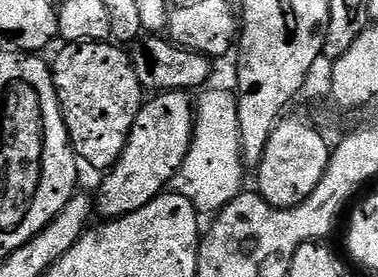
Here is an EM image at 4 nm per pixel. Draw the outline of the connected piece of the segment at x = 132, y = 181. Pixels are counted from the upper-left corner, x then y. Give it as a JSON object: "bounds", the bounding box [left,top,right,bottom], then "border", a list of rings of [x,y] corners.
{"bounds":[98,92,196,218],"border":[[[162,92],[141,104],[136,126],[128,136],[124,153],[100,184],[98,212],[104,215],[101,217],[115,218],[142,210],[142,206],[161,195],[175,181],[176,172],[192,145],[192,131],[196,128],[196,109],[192,98],[187,92]]]}

